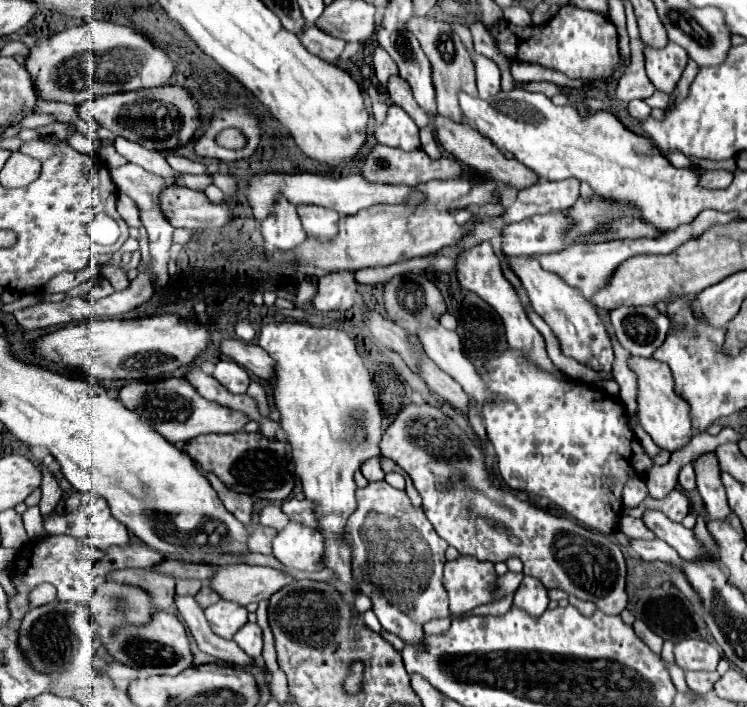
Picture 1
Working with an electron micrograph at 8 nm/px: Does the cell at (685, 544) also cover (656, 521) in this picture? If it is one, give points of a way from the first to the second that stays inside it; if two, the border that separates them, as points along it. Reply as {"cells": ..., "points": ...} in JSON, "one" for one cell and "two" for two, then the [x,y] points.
{"cells":"one","points":[[674,528]]}

